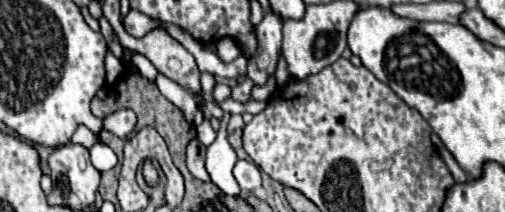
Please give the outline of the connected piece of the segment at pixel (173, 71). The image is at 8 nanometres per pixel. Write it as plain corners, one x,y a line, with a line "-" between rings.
112,22
112,28
114,28
114,32
116,32
116,36
120,38
120,44
122,44
124,48
130,48
130,50
136,50
136,52
144,54
144,56
154,64
154,68
156,68
160,74
164,74
166,78
178,82
182,88
186,88
186,90
196,98
196,102
198,102
200,106
206,102
206,100
204,100
204,94
202,94
202,86
200,86
200,70
198,70
198,64
196,64
194,56
192,56
180,42
176,42
174,38
170,38
166,30
158,28
158,32
150,32
150,34
146,34
144,38
132,38
130,34
126,34
126,30
122,28
120,22
118,22
118,24

